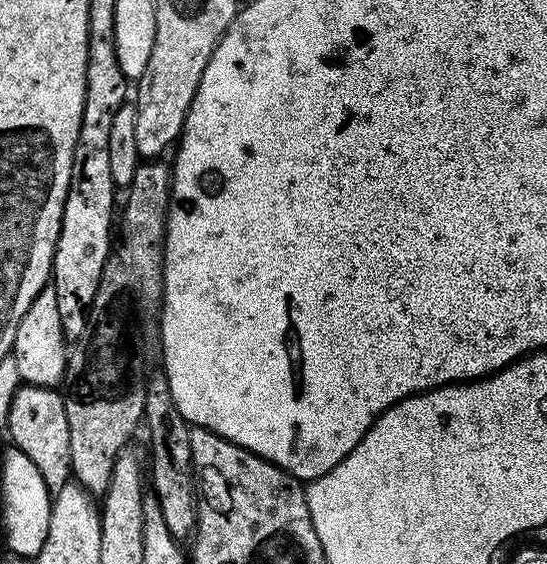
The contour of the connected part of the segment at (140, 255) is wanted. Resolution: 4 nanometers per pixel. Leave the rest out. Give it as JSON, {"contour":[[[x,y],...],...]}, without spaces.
{"contour":[[[144,160],[134,172],[132,185],[127,187],[128,199],[124,202],[124,215],[118,218],[118,237],[108,255],[104,265],[104,277],[98,284],[98,292],[92,301],[92,308],[88,312],[88,323],[80,338],[75,339],[68,356],[68,368],[66,374],[66,393],[64,403],[66,404],[66,421],[70,424],[70,444],[68,445],[67,461],[72,462],[72,474],[77,483],[83,486],[89,494],[102,496],[108,491],[110,476],[114,472],[114,464],[118,456],[129,445],[128,437],[140,426],[144,416],[144,405],[146,404],[147,384],[146,375],[148,370],[148,346],[155,347],[160,337],[160,307],[164,304],[164,224],[168,217],[168,200],[172,196],[172,171],[167,165],[163,166],[160,160]]]}

